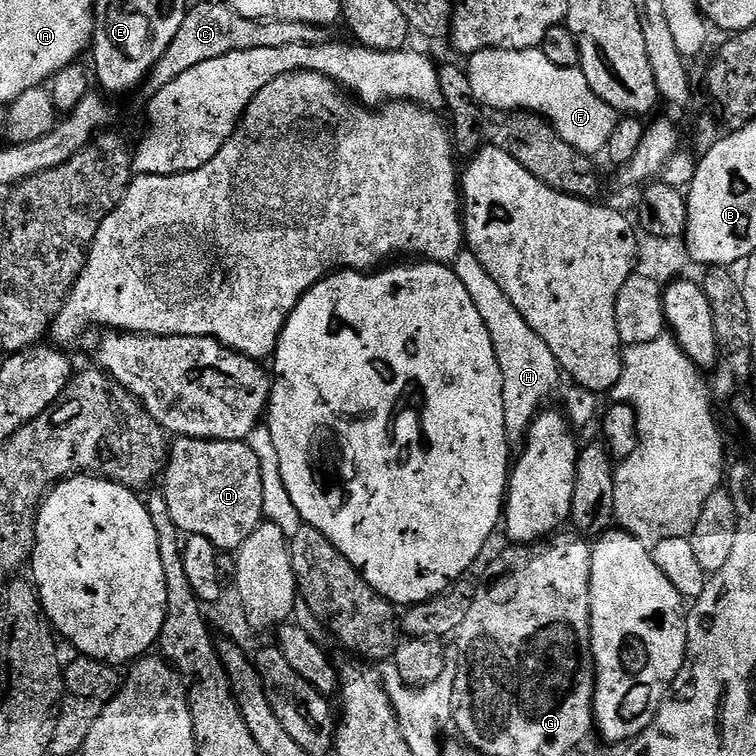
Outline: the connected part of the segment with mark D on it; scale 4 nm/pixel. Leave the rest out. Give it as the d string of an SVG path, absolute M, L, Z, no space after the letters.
M193 436L173 439L162 473L162 491L170 506L174 526L188 536L210 538L221 553L235 553L265 519L263 510L262 470L254 451L242 440L196 440Z

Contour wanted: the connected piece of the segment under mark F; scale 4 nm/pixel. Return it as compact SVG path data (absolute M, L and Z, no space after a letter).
M489 48L487 52L474 52L467 57L467 76L470 89L473 90L473 98L479 101L485 109L510 108L521 113L536 113L555 128L557 134L578 151L587 154L594 152L603 153L608 147L611 135L614 134L618 123L618 113L594 90L590 90L590 82L586 82L583 72L579 67L563 68L555 64L550 57L540 48L527 48L526 50L502 50L501 48Z

